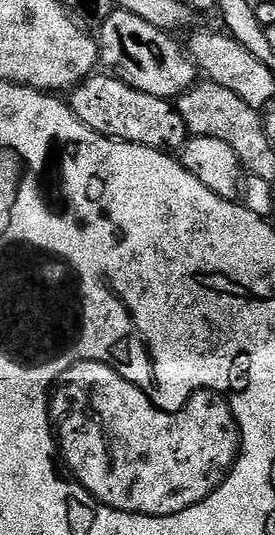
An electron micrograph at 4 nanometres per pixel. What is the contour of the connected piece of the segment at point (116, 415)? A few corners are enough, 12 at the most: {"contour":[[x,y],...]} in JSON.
{"contour":[[103,363],[50,396],[65,470],[96,501],[176,517],[246,451],[226,390],[157,407]]}

